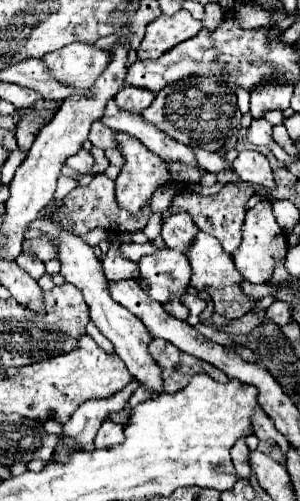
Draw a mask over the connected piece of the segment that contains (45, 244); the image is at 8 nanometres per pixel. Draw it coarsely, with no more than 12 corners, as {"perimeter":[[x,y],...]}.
{"perimeter":[[50,236],[26,240],[22,250],[42,262],[56,258]]}

